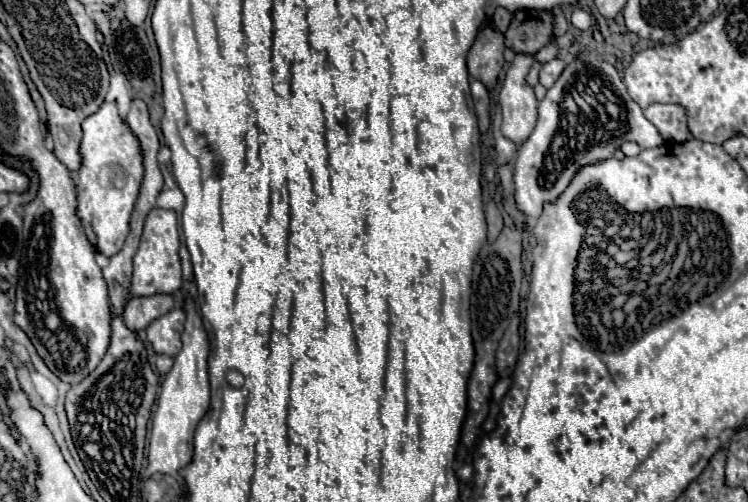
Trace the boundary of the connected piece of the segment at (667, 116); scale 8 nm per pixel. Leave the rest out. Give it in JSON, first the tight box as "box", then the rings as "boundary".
{"box":[643,104,691,142],"boundary":[[[651,104],[643,114],[657,126],[665,142],[685,142],[691,138],[687,114],[681,104]]]}

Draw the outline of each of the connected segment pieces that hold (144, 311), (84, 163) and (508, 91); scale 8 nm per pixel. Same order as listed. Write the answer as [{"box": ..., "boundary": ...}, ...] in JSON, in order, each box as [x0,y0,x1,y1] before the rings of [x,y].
[{"box":[123,294,173,330],"boundary":[[[155,294],[147,298],[131,298],[123,310],[123,322],[129,330],[143,330],[155,318],[167,314],[173,308],[173,298],[169,294]]]},{"box":[75,102,143,256],"boundary":[[[105,102],[95,114],[85,118],[79,154],[81,166],[75,174],[77,218],[91,226],[95,248],[105,256],[113,256],[121,250],[129,234],[129,218],[143,180],[143,156],[139,150],[139,140],[119,118],[115,102]]]},{"box":[499,54,537,144],"boundary":[[[515,54],[515,60],[507,70],[505,82],[499,92],[503,114],[501,132],[515,144],[527,140],[537,122],[537,98],[533,88],[525,80],[533,62],[535,54]]]}]

